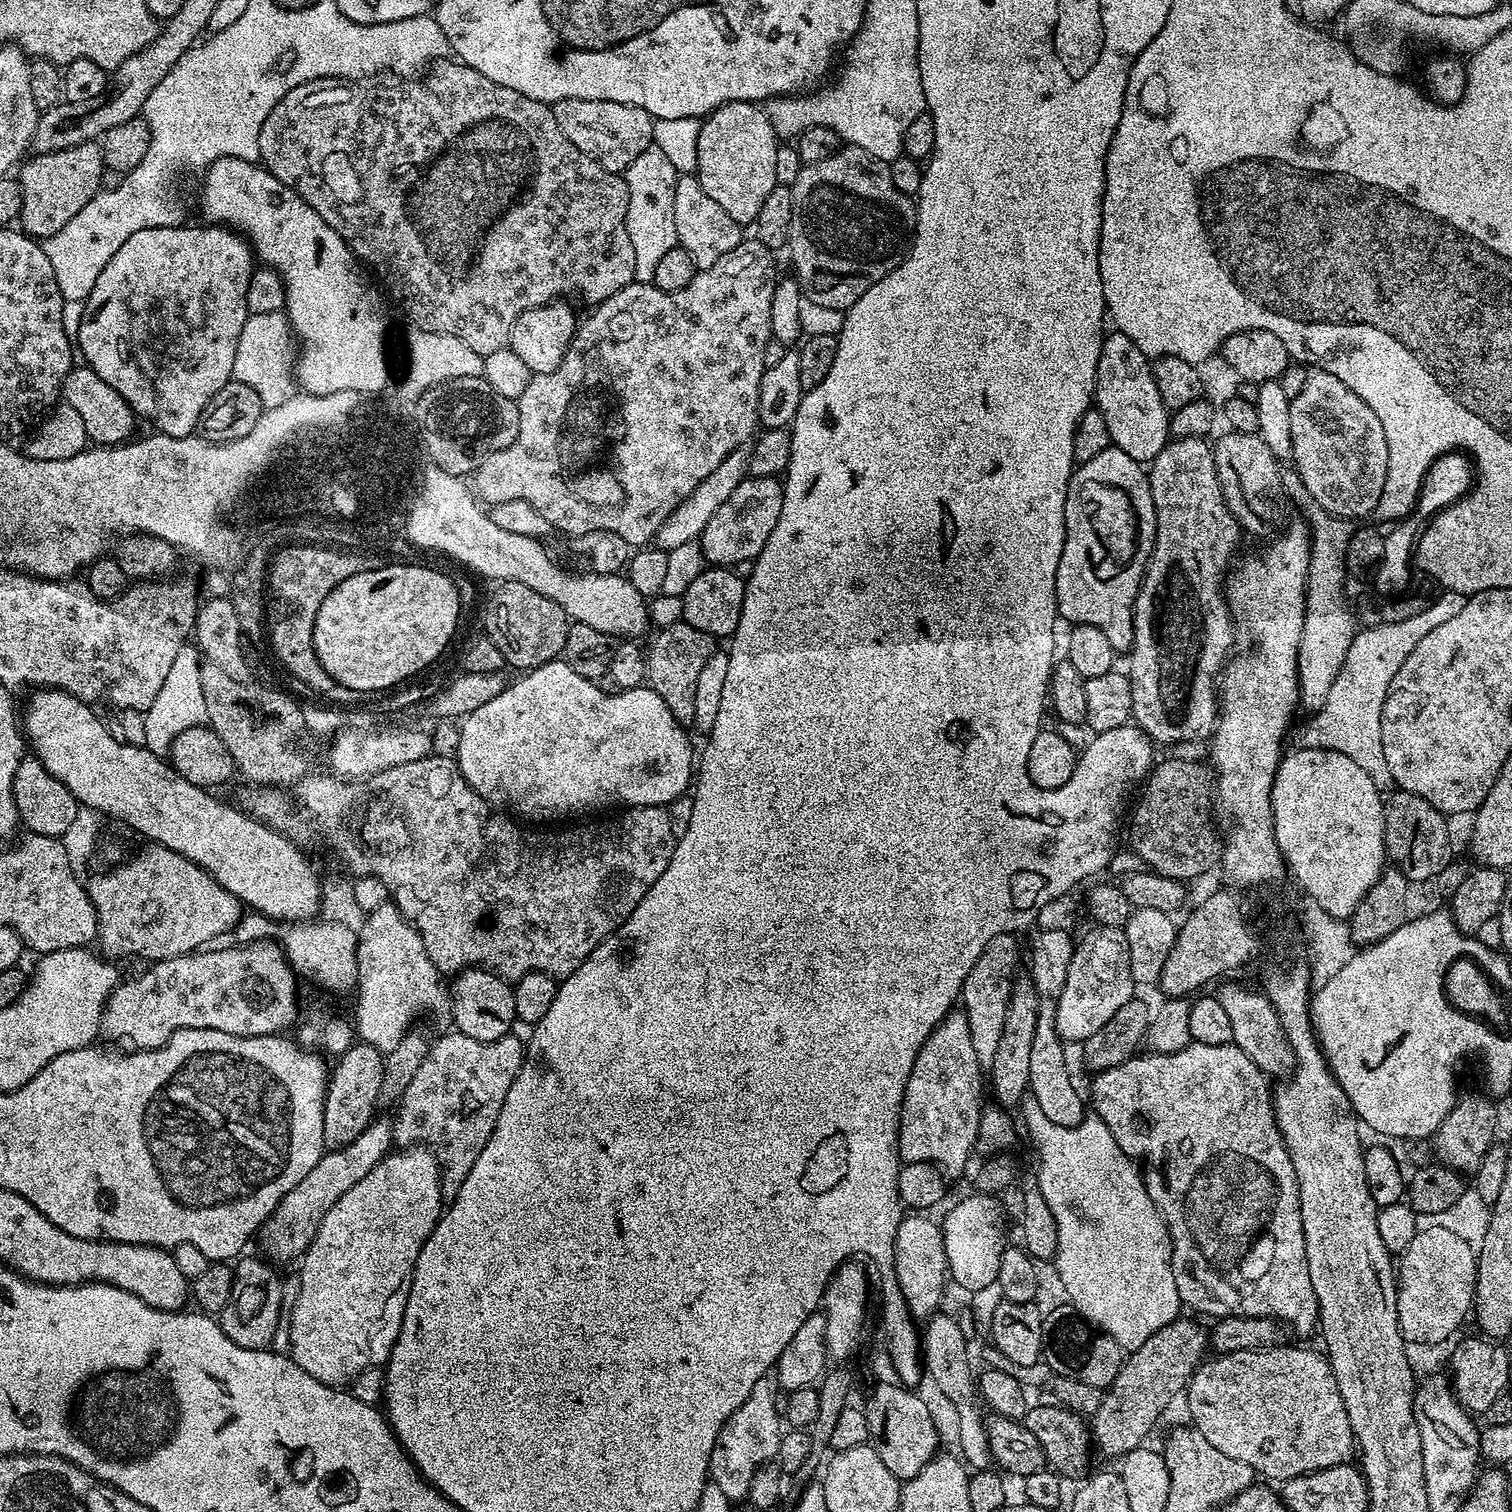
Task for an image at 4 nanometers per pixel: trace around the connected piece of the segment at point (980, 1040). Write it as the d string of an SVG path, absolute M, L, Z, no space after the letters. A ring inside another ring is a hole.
M1001 932L990 938L982 954L978 954L974 966L970 966L970 974L966 974L964 986L960 990L962 1011L966 1014L966 1022L970 1024L970 1039L974 1042L974 1054L978 1054L981 1066L991 1065L994 1050L998 1046L998 1038L1002 1038L1008 1000L1012 996L1012 985L1017 975L1015 974L1018 956L1016 939L1017 937L1010 932Z

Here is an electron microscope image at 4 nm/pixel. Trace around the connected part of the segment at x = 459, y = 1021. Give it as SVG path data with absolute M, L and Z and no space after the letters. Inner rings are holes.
M473 966L455 973L453 984L450 984L452 1002L451 1023L455 1031L466 1034L470 1038L478 1038L478 1042L494 1042L498 1038L509 1035L513 1031L512 1024L517 1023L514 1010L513 985L493 972L491 968Z

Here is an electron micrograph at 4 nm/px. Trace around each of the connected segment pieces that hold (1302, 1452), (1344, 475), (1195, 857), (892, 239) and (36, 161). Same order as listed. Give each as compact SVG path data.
M1288 1347L1261 1348L1258 1352L1242 1350L1205 1359L1186 1389L1191 1423L1206 1437L1206 1442L1221 1454L1246 1462L1257 1477L1268 1482L1283 1482L1307 1472L1349 1463L1357 1451L1346 1402L1342 1402L1327 1355L1312 1348Z
M1319 370L1308 375L1306 386L1302 386L1302 391L1290 400L1289 406L1291 463L1296 464L1296 472L1309 492L1307 495L1331 516L1357 522L1363 521L1363 516L1371 517L1378 506L1378 498L1382 498L1388 469L1386 433L1382 430L1382 422L1378 422L1378 414L1374 414L1374 410L1370 410L1370 406L1346 386L1346 382Z
M1164 760L1161 764L1159 761L1139 789L1140 801L1133 812L1131 809L1132 825L1126 828L1126 836L1128 832L1128 840L1132 843L1129 844L1131 851L1136 852L1151 871L1181 882L1196 880L1220 863L1222 836L1214 819L1214 772L1204 764L1196 760Z
M853 144L840 147L830 158L822 158L822 162L803 165L791 187L794 214L790 218L786 245L786 252L792 255L794 279L800 283L803 299L844 312L908 255L916 231L916 202L894 186L888 165Z
M96 142L54 150L41 156L33 155L31 159L29 164L21 163L18 168L22 190L18 224L33 238L47 238L58 234L58 230L62 230L62 226L66 226L66 222L70 222L70 218L74 218L74 214L78 214L78 210L82 210L86 202L101 191L106 177L104 159Z

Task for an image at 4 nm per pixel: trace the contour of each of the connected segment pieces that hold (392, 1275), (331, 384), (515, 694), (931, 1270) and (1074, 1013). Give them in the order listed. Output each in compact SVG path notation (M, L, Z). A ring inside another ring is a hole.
M413 1146L393 1151L385 1156L382 1162L378 1162L378 1166L374 1166L374 1170L370 1170L370 1174L366 1174L366 1178L362 1178L362 1182L350 1186L350 1190L346 1190L346 1194L342 1194L342 1198L338 1198L338 1202L334 1202L334 1206L330 1206L326 1218L322 1218L316 1237L312 1239L310 1246L299 1261L300 1289L296 1292L296 1305L292 1308L292 1317L287 1317L286 1320L290 1334L292 1360L298 1362L298 1366L302 1366L302 1370L306 1370L306 1374L310 1374L310 1378L318 1378L318 1382L323 1384L344 1386L358 1374L362 1374L362 1370L387 1365L388 1355L392 1352L392 1347L402 1326L402 1318L406 1310L418 1254L422 1254L422 1246L428 1241L434 1226L440 1221L445 1204L446 1201L440 1189L440 1163L436 1161L436 1156L429 1148Z
M233 156L218 158L203 176L200 212L208 219L205 221L243 234L252 246L255 259L284 278L286 315L299 347L300 344L304 347L294 360L295 383L310 394L334 394L334 390L380 394L388 384L388 360L384 357L384 335L388 332L385 297L379 287L376 289L364 277L365 269L348 243L297 192L278 182L259 163Z
M562 658L551 660L549 664L543 664L537 668L525 671L521 680L509 683L498 694L498 698L490 698L478 706L470 715L459 721L460 737L454 753L456 764L460 767L460 773L466 778L466 782L479 794L486 803L491 804L497 810L503 810L513 817L525 816L528 820L560 820L563 816L580 816L583 812L592 812L595 808L612 808L616 803L624 804L628 808L645 808L646 806L658 806L659 808L673 804L679 796L689 791L694 780L694 752L692 756L692 744L688 741L685 725L679 724L670 714L670 706L658 698L658 694L652 688L641 686L638 688L625 688L612 690L612 693L603 692L599 683L582 678L582 674L574 674L574 670Z
M924 1214L907 1215L899 1224L895 1236L895 1269L906 1306L917 1321L927 1321L941 1306L944 1284L948 1282L944 1236L941 1225L924 1217Z
M1092 926L1092 929L1084 937L1079 937L1075 941L1065 986L1057 1000L1057 1033L1064 1042L1088 1040L1090 1034L1095 1034L1117 1012L1118 1006L1126 1006L1126 1002L1133 999L1132 988L1134 989L1134 981L1130 974L1130 954L1128 953L1128 939L1124 929Z

